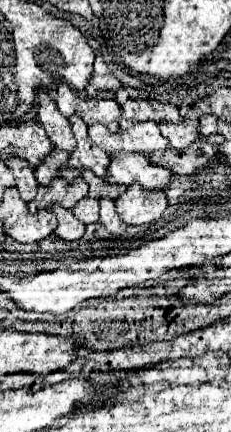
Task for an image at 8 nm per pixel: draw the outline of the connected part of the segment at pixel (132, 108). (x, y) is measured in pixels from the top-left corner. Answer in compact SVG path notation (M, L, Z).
M133 101L121 105L121 129L131 129L131 125L137 125L141 121L171 121L179 123L183 117L179 115L179 109L171 103L159 103L159 101Z

